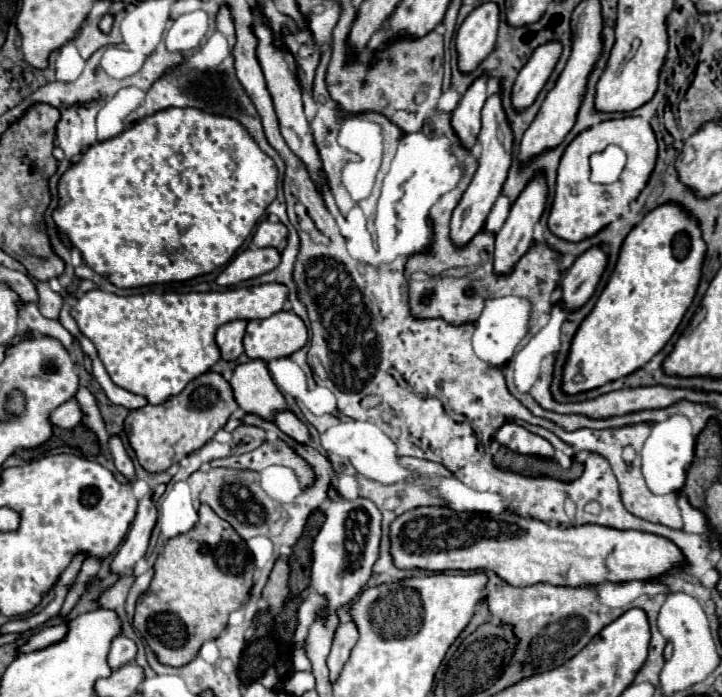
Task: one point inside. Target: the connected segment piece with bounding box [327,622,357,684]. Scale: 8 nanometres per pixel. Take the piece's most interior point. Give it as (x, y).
(345, 636)

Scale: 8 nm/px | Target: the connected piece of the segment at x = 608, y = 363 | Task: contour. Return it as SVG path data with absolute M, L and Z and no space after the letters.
M663 204L649 212L625 238L605 290L573 336L563 366L563 394L575 396L599 388L647 364L687 312L699 284L701 256L705 256L701 232L685 220L681 208Z

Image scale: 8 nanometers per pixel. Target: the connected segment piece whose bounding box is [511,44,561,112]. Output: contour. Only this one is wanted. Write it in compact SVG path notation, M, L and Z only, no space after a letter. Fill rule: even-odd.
M543 44L541 48L537 48L537 52L533 52L529 64L525 64L525 68L519 72L511 90L511 104L517 112L523 112L535 102L537 94L555 68L559 54L561 44Z

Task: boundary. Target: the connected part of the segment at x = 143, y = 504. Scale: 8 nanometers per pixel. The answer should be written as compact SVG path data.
M151 492L139 502L137 508L137 516L123 540L123 544L119 546L119 552L115 554L109 570L113 574L125 576L125 572L133 570L133 566L137 564L137 560L141 560L147 552L147 544L149 544L149 536L151 530L157 522L157 508L155 502L151 500Z

